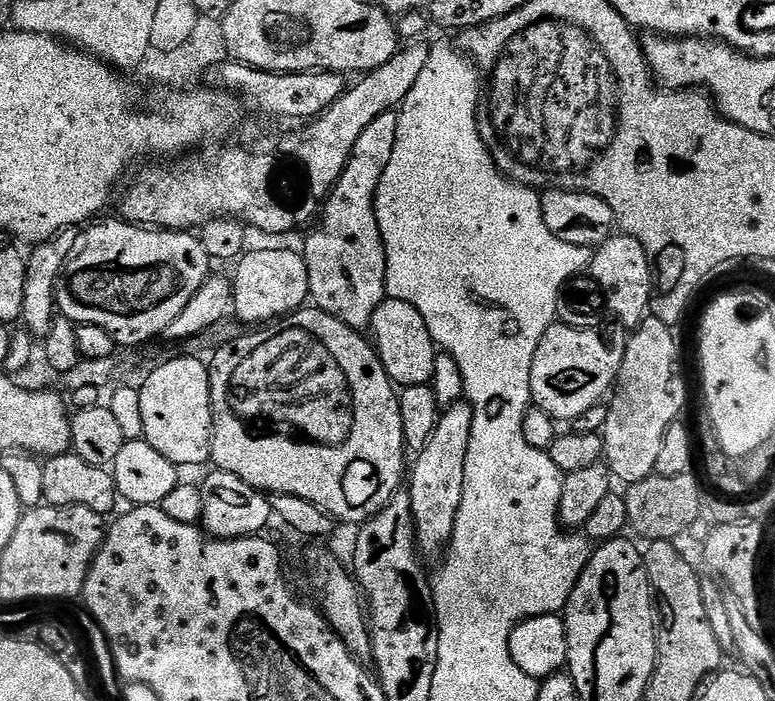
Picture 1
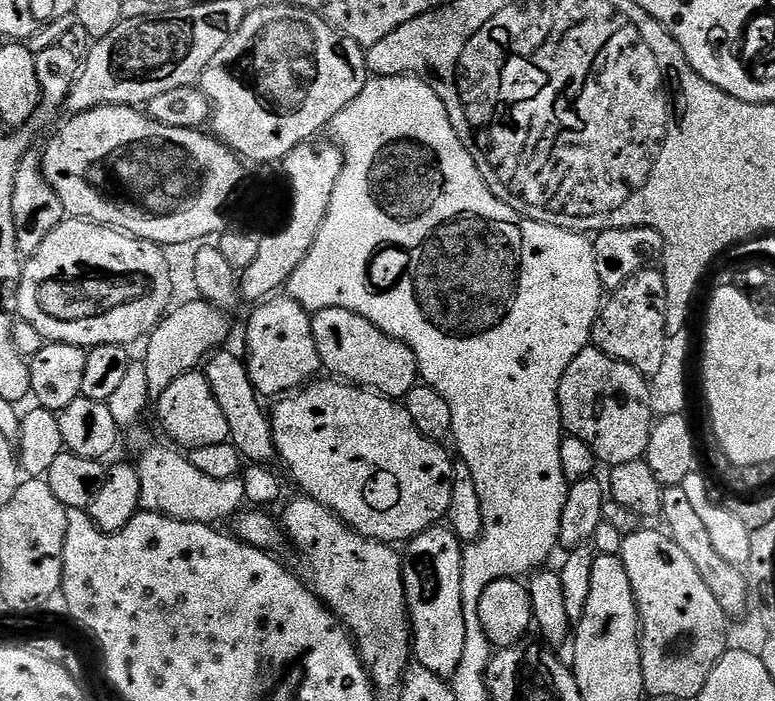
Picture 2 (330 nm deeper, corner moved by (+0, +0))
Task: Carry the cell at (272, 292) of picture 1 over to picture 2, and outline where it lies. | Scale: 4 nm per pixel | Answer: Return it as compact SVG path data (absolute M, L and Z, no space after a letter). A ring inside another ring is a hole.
M269 299L261 303L248 324L248 373L261 397L283 397L307 385L322 372L320 351L314 342L312 316L297 300Z

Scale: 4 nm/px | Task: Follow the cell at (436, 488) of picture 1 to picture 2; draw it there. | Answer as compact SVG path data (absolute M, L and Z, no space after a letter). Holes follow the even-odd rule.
M437 526L418 534L407 545L404 565L404 593L408 603L408 618L412 622L412 648L415 663L443 677L452 678L460 668L466 651L466 618L462 606L465 545L460 543L451 527Z

